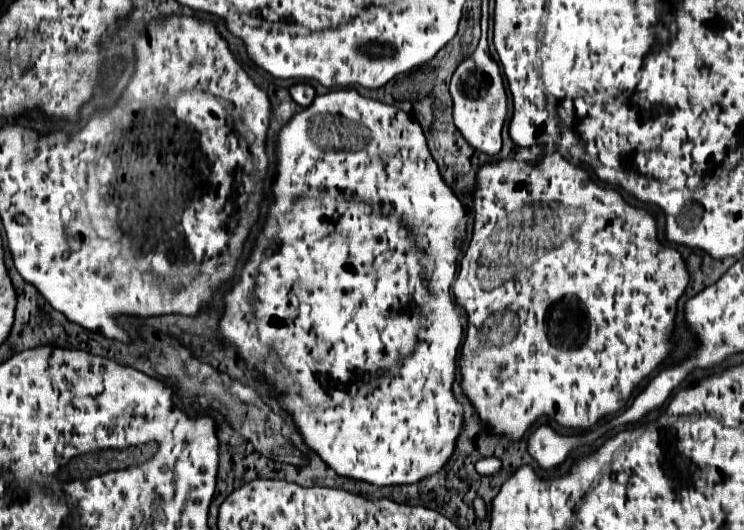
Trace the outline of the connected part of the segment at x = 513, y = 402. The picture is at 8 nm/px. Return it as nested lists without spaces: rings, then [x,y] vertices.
[[[558,152],[544,156],[542,162],[536,166],[516,160],[500,160],[496,164],[486,164],[478,170],[478,188],[474,194],[474,236],[462,258],[460,272],[454,282],[454,292],[456,302],[464,310],[468,310],[468,334],[460,354],[462,388],[474,404],[480,418],[492,428],[492,434],[504,434],[510,440],[520,440],[522,434],[544,414],[554,414],[552,418],[566,428],[590,428],[602,416],[624,408],[626,400],[630,398],[632,390],[640,384],[640,380],[652,374],[654,368],[660,362],[664,362],[672,350],[670,334],[674,330],[676,302],[688,286],[686,264],[680,252],[658,242],[656,218],[648,210],[626,204],[616,190],[600,188],[596,181],[582,166],[574,166]]]

